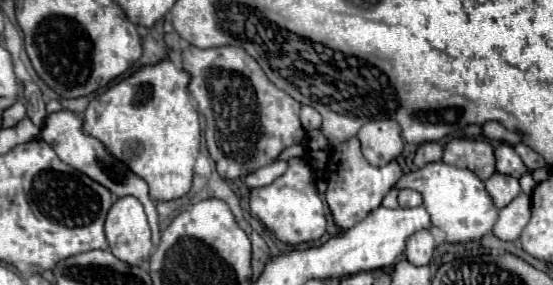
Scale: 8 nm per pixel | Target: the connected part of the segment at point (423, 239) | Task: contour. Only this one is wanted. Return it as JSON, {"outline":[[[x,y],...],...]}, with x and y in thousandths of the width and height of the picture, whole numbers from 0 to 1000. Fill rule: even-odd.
{"outline":[[[761,804],[736,839],[732,895],[747,930],[776,930],[783,881],[787,881],[787,846],[772,804]]]}

